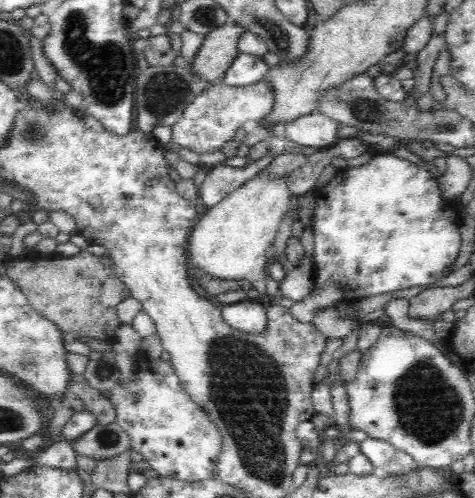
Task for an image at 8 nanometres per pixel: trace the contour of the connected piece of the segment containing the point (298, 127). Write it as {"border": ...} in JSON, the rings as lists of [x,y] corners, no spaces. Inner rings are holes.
{"border":[[[314,111],[300,118],[294,118],[292,122],[286,122],[284,124],[285,138],[300,146],[320,150],[339,140],[336,137],[336,130],[339,126],[334,119]]]}

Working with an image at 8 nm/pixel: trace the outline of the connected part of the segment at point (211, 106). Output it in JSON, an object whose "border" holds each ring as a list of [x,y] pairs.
{"border":[[[268,80],[245,87],[231,87],[221,81],[201,93],[192,104],[188,104],[180,120],[172,126],[171,139],[177,146],[199,155],[220,150],[226,142],[232,140],[238,128],[264,121],[272,112],[276,100],[276,92]]]}

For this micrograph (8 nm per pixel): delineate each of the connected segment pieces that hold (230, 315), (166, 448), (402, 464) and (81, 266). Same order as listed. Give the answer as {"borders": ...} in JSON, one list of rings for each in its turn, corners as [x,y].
{"borders":[[[[243,300],[220,306],[223,320],[234,330],[251,336],[264,334],[268,328],[267,310],[260,303]]],[[[141,350],[132,358],[132,364],[134,380],[125,387],[112,387],[109,401],[116,409],[115,422],[130,436],[134,456],[148,460],[161,477],[198,482],[213,479],[221,439],[208,413],[188,397],[168,361],[151,360]]],[[[367,438],[360,443],[361,453],[373,464],[378,476],[406,474],[417,468],[414,459],[406,452],[392,447],[384,440]]],[[[83,249],[80,253],[73,255],[71,257],[62,257],[62,258],[49,258],[46,260],[25,260],[7,257],[3,260],[8,263],[6,266],[7,275],[18,285],[20,291],[24,293],[27,297],[28,303],[34,312],[38,315],[41,315],[43,318],[46,318],[48,321],[51,321],[60,331],[65,335],[72,337],[78,337],[78,339],[84,339],[84,341],[96,341],[98,343],[106,344],[110,336],[116,336],[116,332],[122,328],[122,321],[118,319],[118,304],[123,302],[130,296],[128,288],[125,287],[125,284],[116,276],[116,273],[113,271],[113,264],[111,258],[104,254],[102,256],[94,256],[91,252],[88,252],[86,249]]]]}

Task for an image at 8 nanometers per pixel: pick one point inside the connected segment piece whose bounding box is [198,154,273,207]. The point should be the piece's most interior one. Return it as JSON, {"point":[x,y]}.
{"point":[220,181]}

